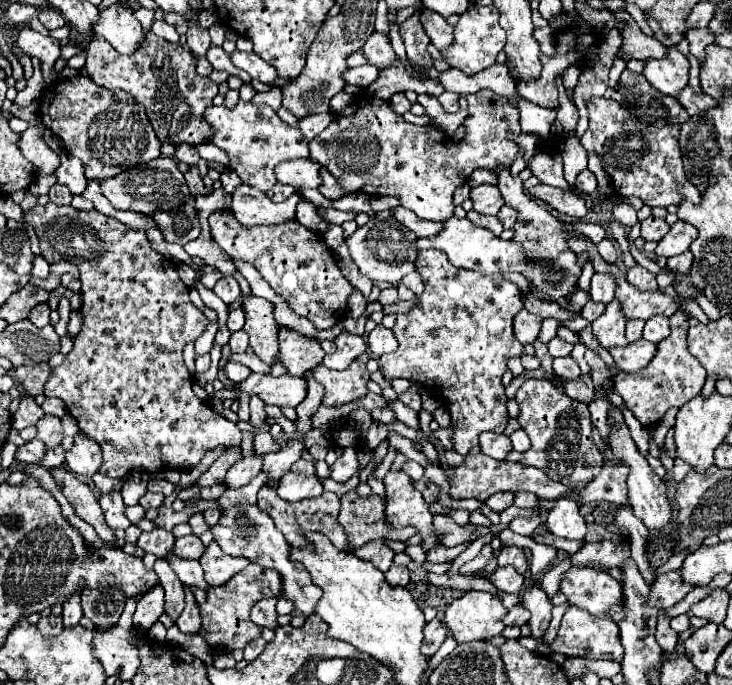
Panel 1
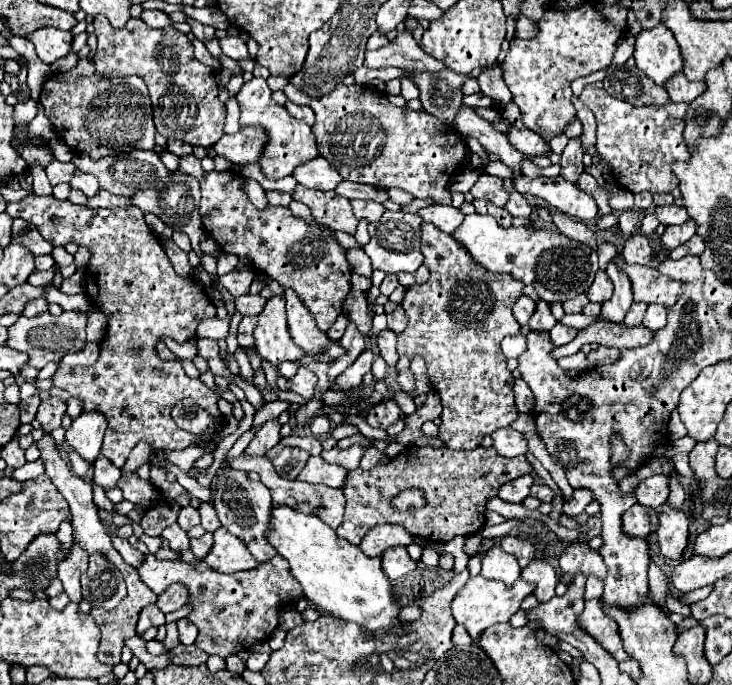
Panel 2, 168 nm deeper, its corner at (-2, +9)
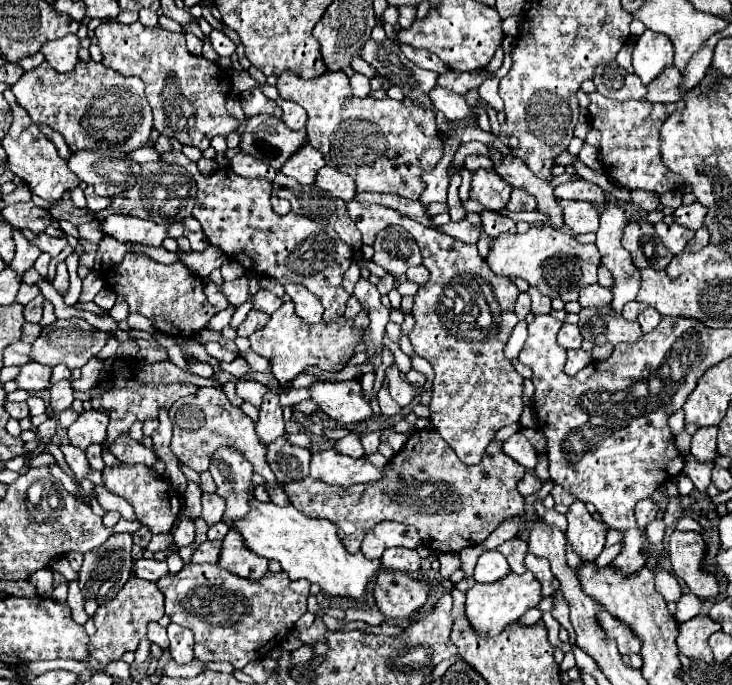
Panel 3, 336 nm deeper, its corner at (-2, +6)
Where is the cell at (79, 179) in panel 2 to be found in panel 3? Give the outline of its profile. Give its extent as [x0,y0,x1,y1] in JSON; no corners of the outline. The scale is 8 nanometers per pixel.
[84,185,112,213]

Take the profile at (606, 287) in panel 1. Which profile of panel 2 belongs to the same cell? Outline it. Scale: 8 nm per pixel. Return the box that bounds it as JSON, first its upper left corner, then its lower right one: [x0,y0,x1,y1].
[586,270,612,304]

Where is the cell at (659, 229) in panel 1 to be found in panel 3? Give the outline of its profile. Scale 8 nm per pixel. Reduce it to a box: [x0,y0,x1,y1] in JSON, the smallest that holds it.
[674,203,708,229]

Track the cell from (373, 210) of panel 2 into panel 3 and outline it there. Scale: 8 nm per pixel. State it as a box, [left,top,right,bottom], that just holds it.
[346,201,524,465]

